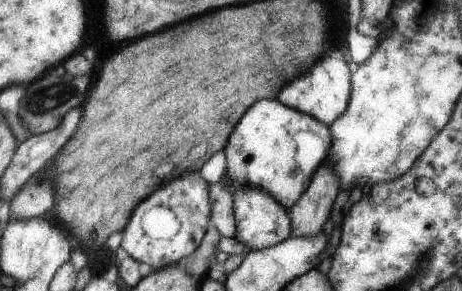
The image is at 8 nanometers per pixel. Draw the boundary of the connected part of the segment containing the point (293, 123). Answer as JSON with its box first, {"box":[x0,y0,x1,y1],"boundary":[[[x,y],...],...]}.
{"box":[222,99,332,208],"boundary":[[[262,99],[254,102],[250,110],[246,110],[246,118],[238,121],[226,146],[222,150],[223,169],[236,184],[250,184],[257,186],[273,195],[283,207],[290,208],[296,204],[298,197],[309,186],[318,166],[329,156],[330,145],[332,144],[332,132],[323,122],[312,118],[309,114],[293,108],[284,106],[276,99]]]}

